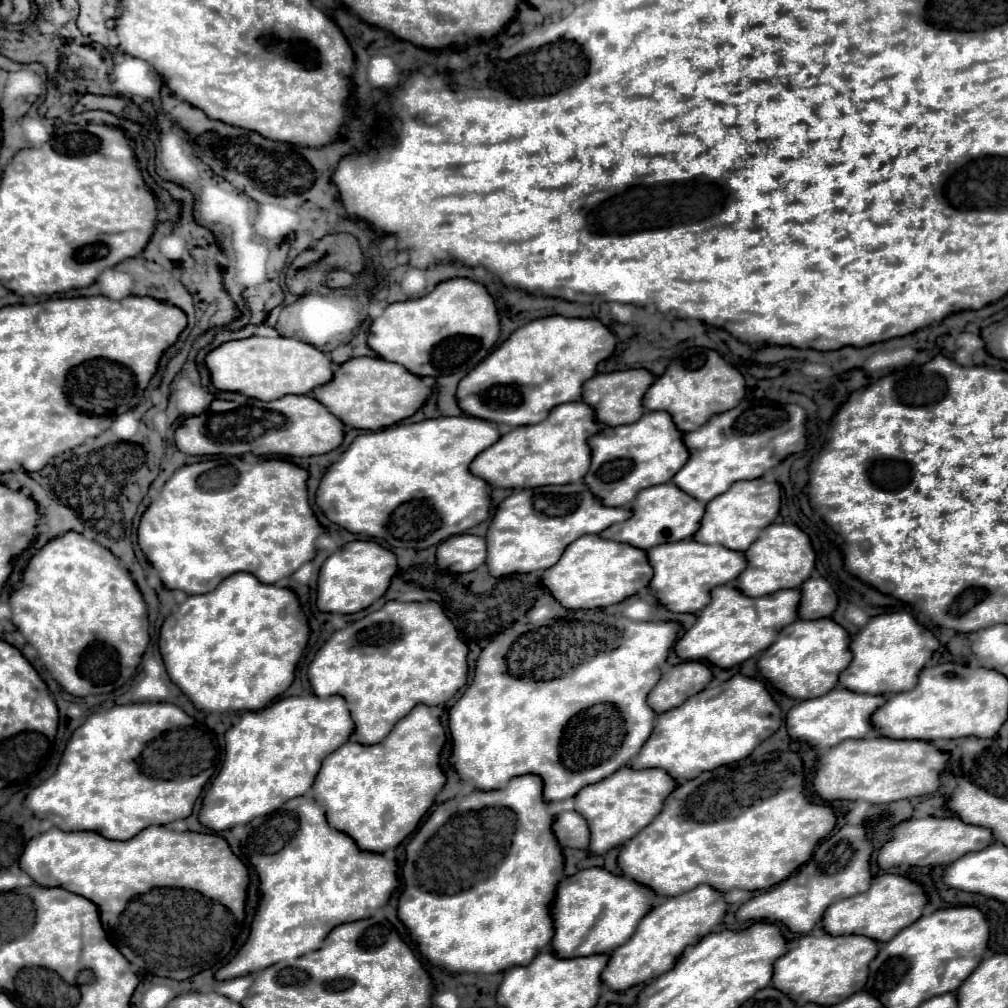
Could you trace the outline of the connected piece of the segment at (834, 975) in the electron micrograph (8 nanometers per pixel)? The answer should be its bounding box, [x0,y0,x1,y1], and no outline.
[774,934,880,1006]

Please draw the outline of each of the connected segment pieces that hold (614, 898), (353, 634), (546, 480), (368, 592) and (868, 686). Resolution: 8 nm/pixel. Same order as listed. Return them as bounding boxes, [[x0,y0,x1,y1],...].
[[552,868,654,956],[308,602,468,744],[470,400,602,488],[318,540,398,614],[840,612,938,694]]

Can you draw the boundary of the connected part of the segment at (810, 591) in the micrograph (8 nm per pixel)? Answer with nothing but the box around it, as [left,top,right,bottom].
[800,576,838,620]

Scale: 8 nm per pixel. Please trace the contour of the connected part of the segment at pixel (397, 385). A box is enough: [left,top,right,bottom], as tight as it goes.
[314,358,432,430]

